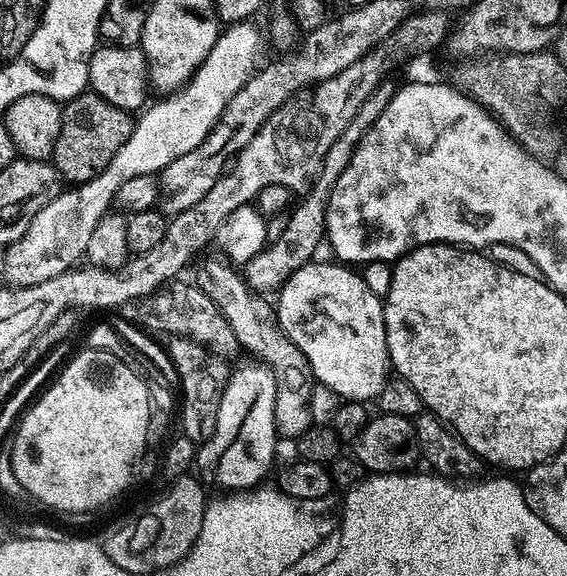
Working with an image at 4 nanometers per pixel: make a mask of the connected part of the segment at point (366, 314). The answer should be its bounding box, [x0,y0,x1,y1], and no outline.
[275,260,391,403]

